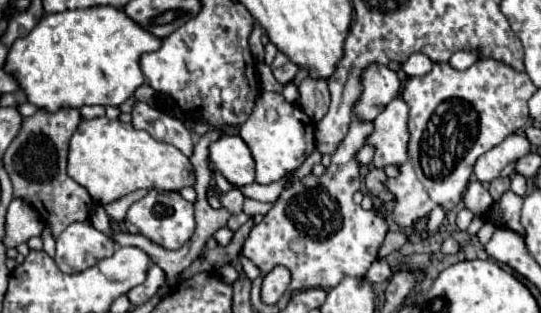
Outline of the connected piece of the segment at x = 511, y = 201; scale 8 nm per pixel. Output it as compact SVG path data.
M505 191L497 203L493 203L493 207L485 213L485 221L491 221L495 213L499 213L501 217L497 219L497 227L505 227L511 229L519 235L525 235L523 225L519 223L519 215L521 215L521 205L523 205L523 197L515 195L513 191Z

